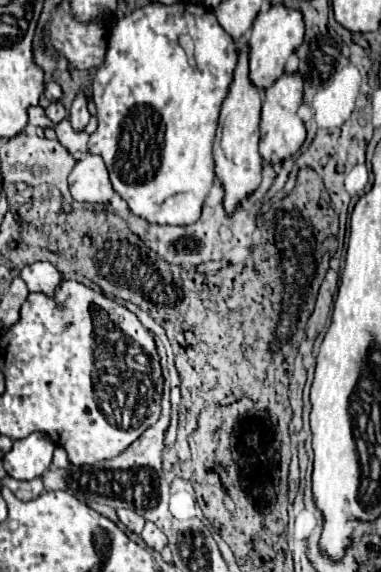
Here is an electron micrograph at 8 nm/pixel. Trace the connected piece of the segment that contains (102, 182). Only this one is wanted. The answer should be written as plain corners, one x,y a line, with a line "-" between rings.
86,154
80,162
76,162
72,174
68,176
70,194
76,202
90,204
108,204
114,196
114,188
108,178
108,170
102,158
94,154

